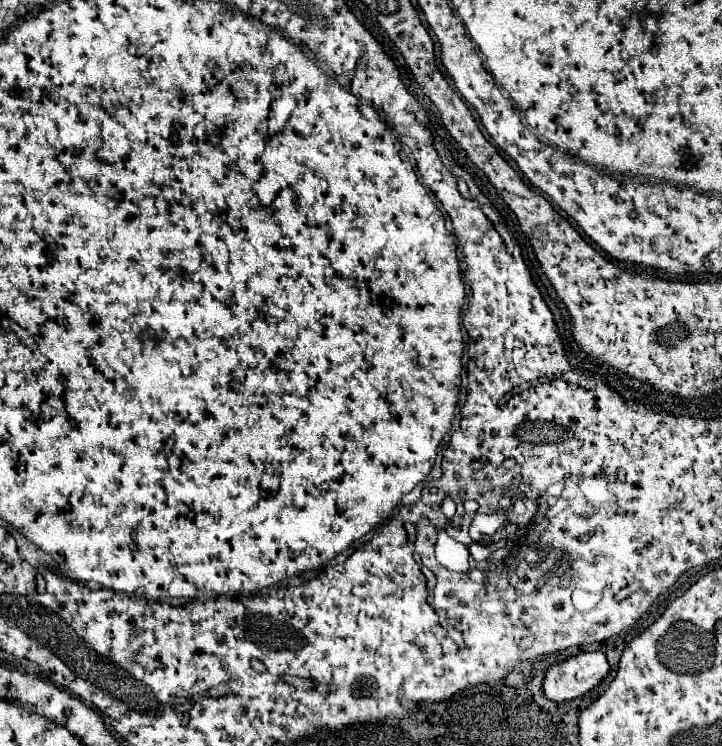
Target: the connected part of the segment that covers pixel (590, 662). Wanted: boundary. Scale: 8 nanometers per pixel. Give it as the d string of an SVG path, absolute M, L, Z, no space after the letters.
M602 651L580 653L548 669L544 677L544 693L552 701L572 701L600 685L608 669Z

